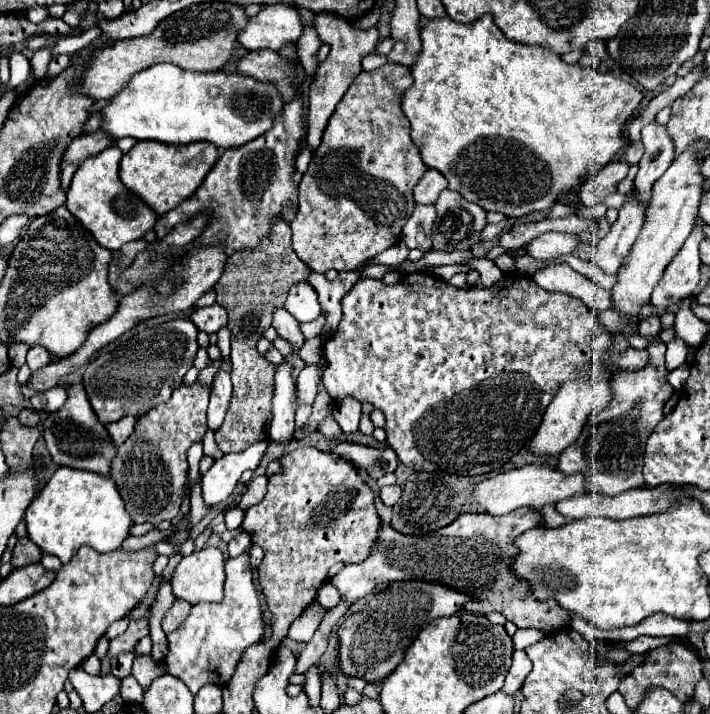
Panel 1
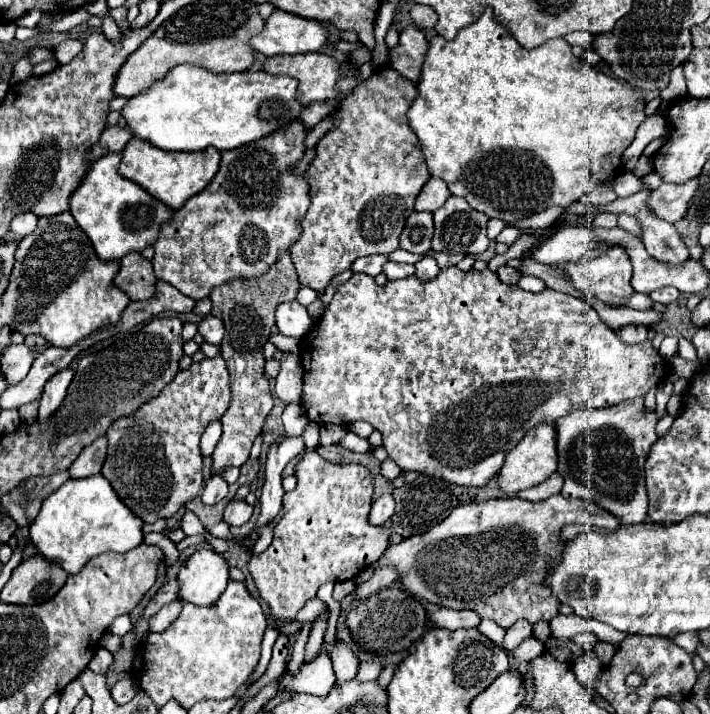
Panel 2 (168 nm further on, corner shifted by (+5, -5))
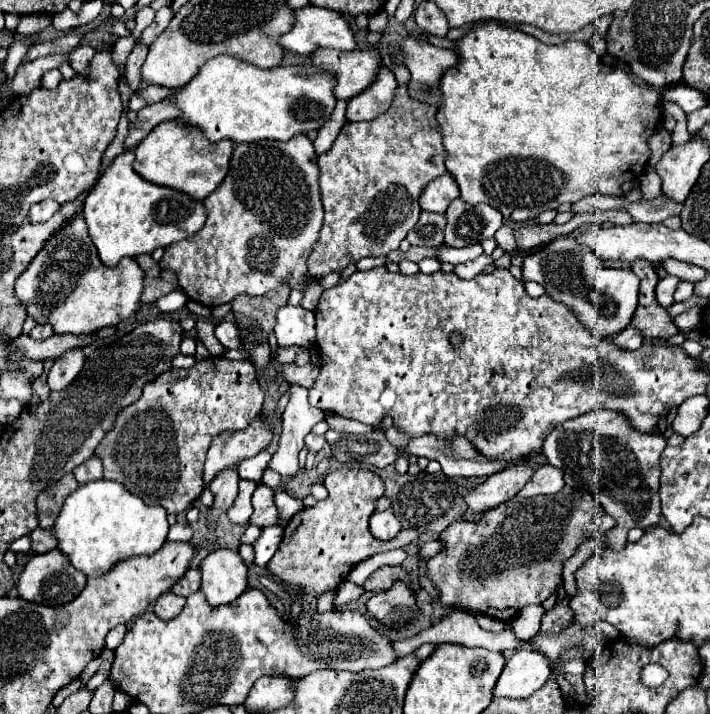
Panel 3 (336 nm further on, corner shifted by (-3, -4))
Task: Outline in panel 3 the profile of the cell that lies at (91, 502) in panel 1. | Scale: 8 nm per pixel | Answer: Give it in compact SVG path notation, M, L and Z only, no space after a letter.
M91 481L79 485L61 509L59 519L53 525L59 549L71 559L73 567L87 577L101 577L113 565L133 555L151 555L167 541L167 513L157 505L145 505L137 495L131 495L117 481Z

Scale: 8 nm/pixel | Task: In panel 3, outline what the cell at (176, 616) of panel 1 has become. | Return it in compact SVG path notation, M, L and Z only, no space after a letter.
M167 591L165 595L161 595L161 597L155 601L153 613L155 613L159 619L167 621L167 619L173 619L173 617L177 617L177 615L181 613L183 605L185 605L185 599L183 599L183 597L177 597L175 593Z

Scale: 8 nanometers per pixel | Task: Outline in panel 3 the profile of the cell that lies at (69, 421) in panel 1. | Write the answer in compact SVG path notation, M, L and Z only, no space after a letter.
M69 349L63 355L59 355L49 371L49 387L53 391L65 389L77 377L83 363L85 363L85 357L81 349Z

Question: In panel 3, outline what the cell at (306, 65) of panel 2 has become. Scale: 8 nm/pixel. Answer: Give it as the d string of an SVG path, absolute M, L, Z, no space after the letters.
M317 49L311 63L335 75L335 97L351 99L363 93L377 77L381 67L381 55L377 49L355 49L355 51L335 51Z

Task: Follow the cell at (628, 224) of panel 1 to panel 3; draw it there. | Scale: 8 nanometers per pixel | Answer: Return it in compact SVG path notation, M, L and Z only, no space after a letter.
M571 235L559 237L543 249L529 253L523 261L523 279L543 285L547 295L577 313L577 319L595 337L617 335L631 323L637 309L639 277L631 269L605 267L601 259L595 259L591 249L585 249L585 245L577 243Z

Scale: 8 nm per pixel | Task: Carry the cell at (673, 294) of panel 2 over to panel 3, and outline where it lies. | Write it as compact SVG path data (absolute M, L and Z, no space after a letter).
M665 275L665 277L657 283L655 295L657 295L657 301L661 303L663 309L667 309L669 305L673 305L673 293L675 293L675 289L677 289L677 283L679 283L679 279L673 277L673 275Z

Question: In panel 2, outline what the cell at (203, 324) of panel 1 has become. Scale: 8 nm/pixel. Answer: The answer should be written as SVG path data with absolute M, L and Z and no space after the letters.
M207 314L199 322L199 334L205 338L205 342L219 346L221 338L223 338L223 322L219 318L215 318L213 314Z

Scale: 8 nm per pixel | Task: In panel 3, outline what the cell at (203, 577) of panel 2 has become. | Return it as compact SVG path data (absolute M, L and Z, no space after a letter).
M219 549L201 561L201 591L209 605L233 603L241 593L247 591L247 565L237 551Z

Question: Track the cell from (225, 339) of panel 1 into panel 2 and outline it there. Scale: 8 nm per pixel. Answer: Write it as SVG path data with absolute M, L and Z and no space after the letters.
M221 354L215 358L205 358L199 364L193 364L185 372L183 382L183 370L161 390L153 402L147 402L137 410L135 414L127 418L119 418L109 426L107 438L109 438L109 450L107 460L103 464L101 474L109 480L113 490L119 494L123 504L139 516L143 522L155 522L159 518L171 518L177 514L181 506L185 506L187 500L201 494L203 488L203 474L201 474L201 452L199 452L199 438L209 422L221 420L223 412L229 408L231 392L229 392L229 372L225 366L225 360Z

